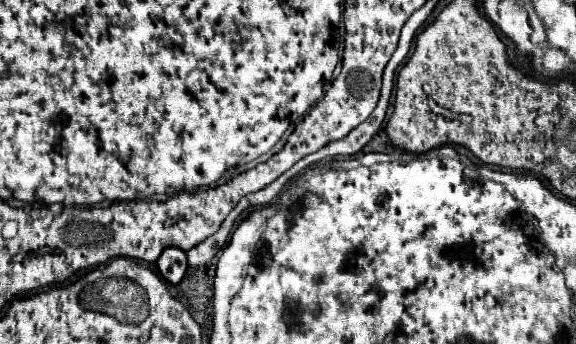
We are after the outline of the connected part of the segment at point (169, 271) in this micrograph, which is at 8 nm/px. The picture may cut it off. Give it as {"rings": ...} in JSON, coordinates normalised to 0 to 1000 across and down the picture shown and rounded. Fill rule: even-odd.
{"rings":[[[293,721],[280,738],[280,750],[273,756],[273,779],[280,791],[280,802],[293,820],[293,826],[311,826],[314,808],[325,791],[325,744],[318,727],[307,721]]]}

